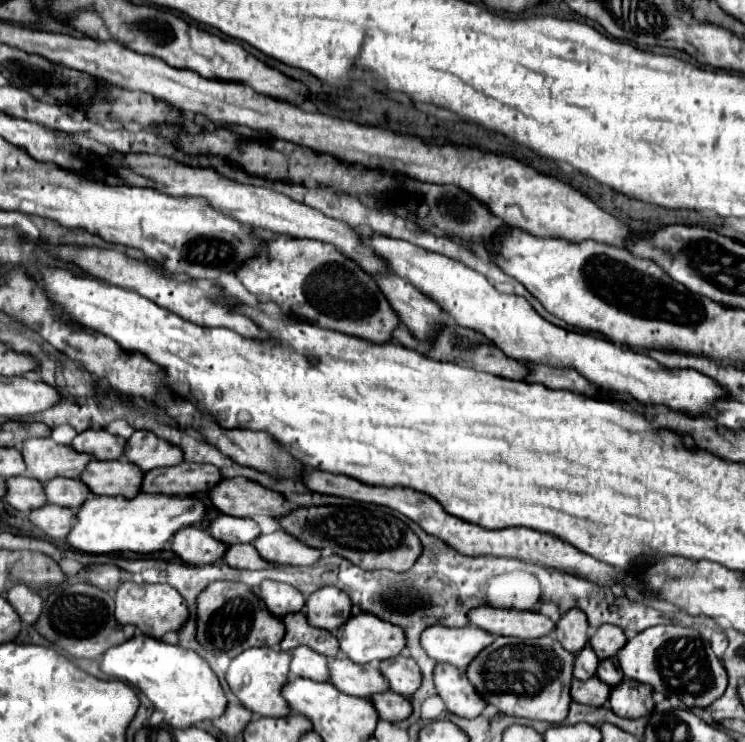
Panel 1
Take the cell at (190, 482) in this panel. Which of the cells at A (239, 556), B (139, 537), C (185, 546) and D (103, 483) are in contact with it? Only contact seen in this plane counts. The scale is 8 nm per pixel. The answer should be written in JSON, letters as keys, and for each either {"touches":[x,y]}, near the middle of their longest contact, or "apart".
{"A":"apart","B":{"touches":[167,495]},"C":"apart","D":{"touches":[141,482]}}

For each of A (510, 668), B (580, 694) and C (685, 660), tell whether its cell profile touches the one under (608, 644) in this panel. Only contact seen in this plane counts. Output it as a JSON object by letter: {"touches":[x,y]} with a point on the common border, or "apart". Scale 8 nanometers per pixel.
{"A":"apart","B":"apart","C":{"touches":[621,647]}}

